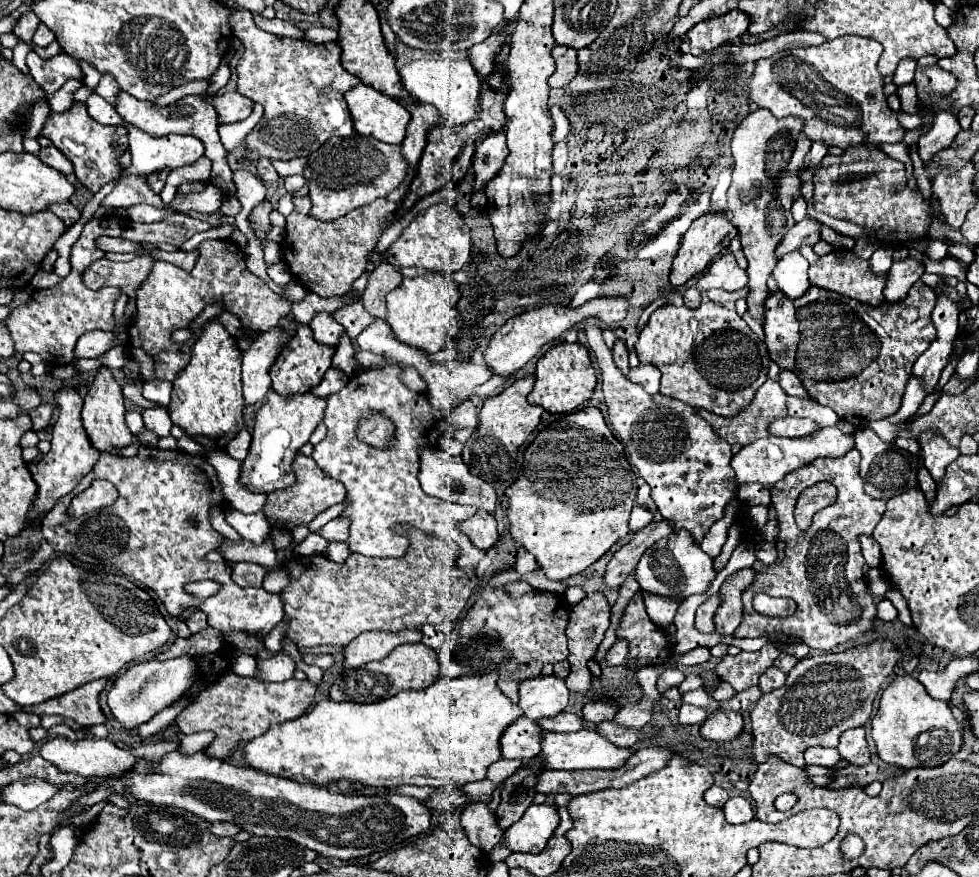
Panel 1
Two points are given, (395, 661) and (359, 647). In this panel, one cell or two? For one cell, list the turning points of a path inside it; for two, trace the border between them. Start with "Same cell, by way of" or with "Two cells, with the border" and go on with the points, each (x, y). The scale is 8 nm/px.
Two cells, with the border (344, 668), (359, 668), (368, 662), (383, 660), (394, 648), (400, 647), (402, 644), (422, 641)

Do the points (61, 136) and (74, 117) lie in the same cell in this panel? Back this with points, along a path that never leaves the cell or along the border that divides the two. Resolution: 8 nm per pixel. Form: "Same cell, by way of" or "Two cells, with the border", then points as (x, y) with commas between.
Same cell, by way of (69, 130)

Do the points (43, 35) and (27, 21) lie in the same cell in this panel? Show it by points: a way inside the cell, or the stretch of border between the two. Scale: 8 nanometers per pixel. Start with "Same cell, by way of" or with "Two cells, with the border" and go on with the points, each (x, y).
Two cells, with the border (33, 43), (32, 38), (34, 37), (34, 34), (36, 33), (36, 30), (38, 29), (38, 26), (41, 23)

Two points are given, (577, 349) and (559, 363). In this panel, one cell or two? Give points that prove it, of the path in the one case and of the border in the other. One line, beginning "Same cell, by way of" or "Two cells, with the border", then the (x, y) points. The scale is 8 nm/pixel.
Same cell, by way of (567, 351)

